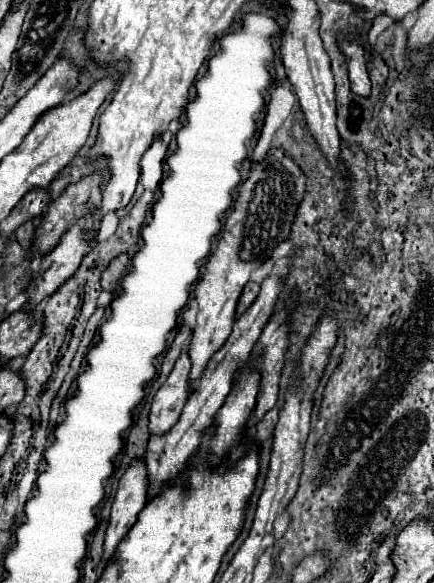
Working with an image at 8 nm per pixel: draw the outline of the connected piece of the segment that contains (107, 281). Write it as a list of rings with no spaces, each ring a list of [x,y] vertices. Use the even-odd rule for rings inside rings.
[[[122,253],[122,255],[118,255],[108,267],[106,267],[106,271],[102,273],[102,289],[104,291],[114,291],[116,289],[116,285],[120,283],[120,279],[124,277],[124,273],[126,273],[126,265],[128,265],[128,255],[126,253]]]

